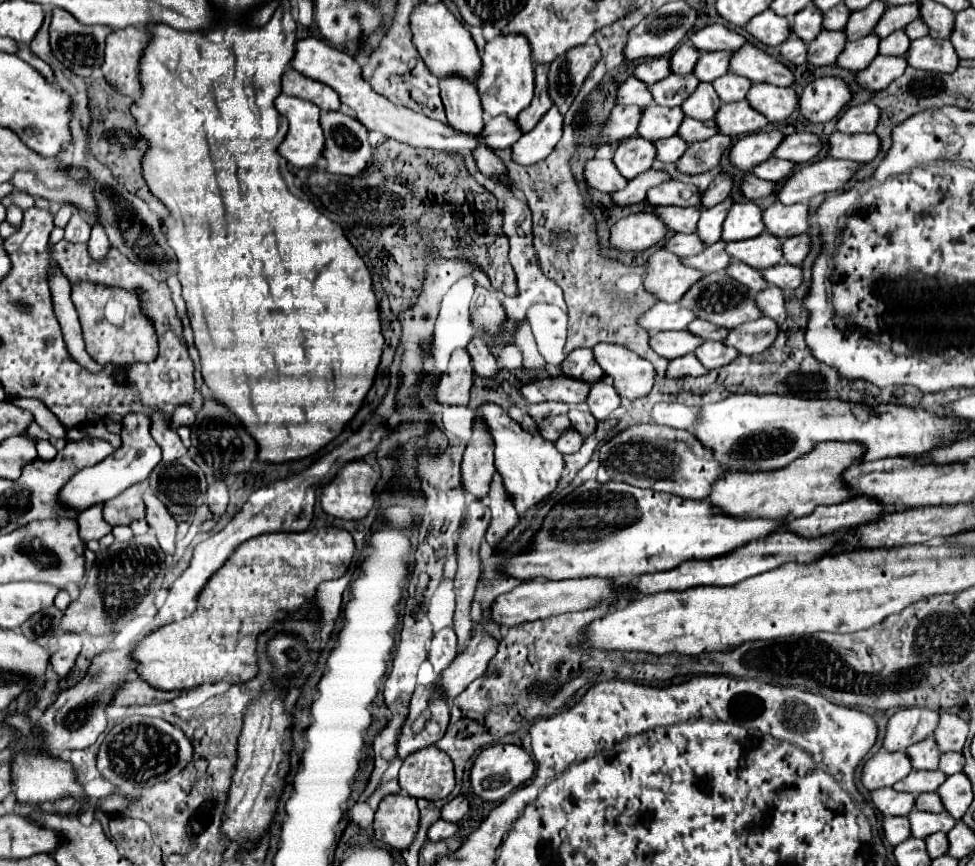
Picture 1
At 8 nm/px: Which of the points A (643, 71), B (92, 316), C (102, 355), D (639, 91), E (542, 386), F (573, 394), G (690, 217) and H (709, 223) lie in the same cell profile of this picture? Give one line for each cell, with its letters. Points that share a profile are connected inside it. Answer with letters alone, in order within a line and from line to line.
A
B C
D
E F
G
H

